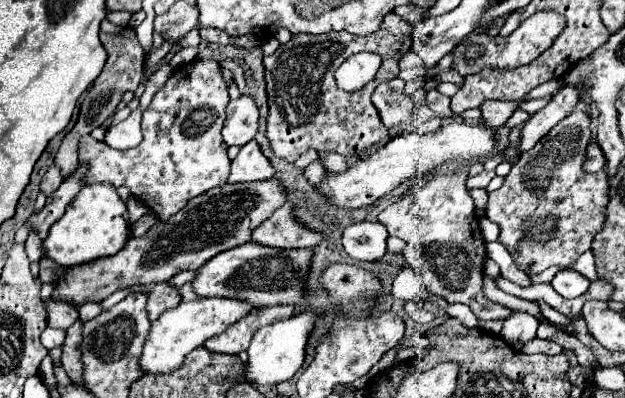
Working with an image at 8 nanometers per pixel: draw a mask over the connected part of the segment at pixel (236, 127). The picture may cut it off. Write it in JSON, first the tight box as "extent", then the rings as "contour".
{"extent":[223,97,259,147],"contour":[[[239,97],[227,105],[227,119],[223,127],[223,139],[227,145],[243,147],[257,133],[259,111],[251,97]]]}

